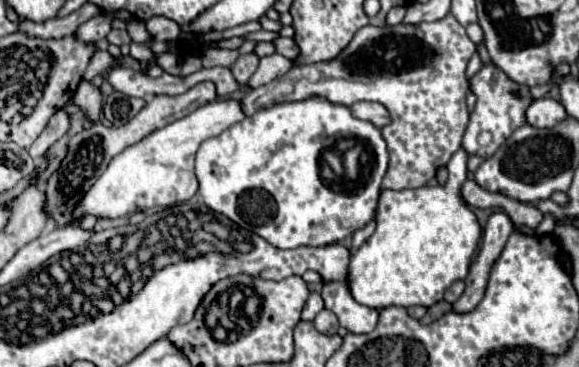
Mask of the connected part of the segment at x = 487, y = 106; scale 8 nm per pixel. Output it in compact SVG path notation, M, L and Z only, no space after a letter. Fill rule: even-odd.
M488 62L474 74L470 80L470 90L476 96L474 110L470 112L470 122L462 140L462 148L468 156L478 154L482 158L490 158L510 136L516 128L526 124L526 110L534 102L532 92L528 86L510 80L496 64Z

